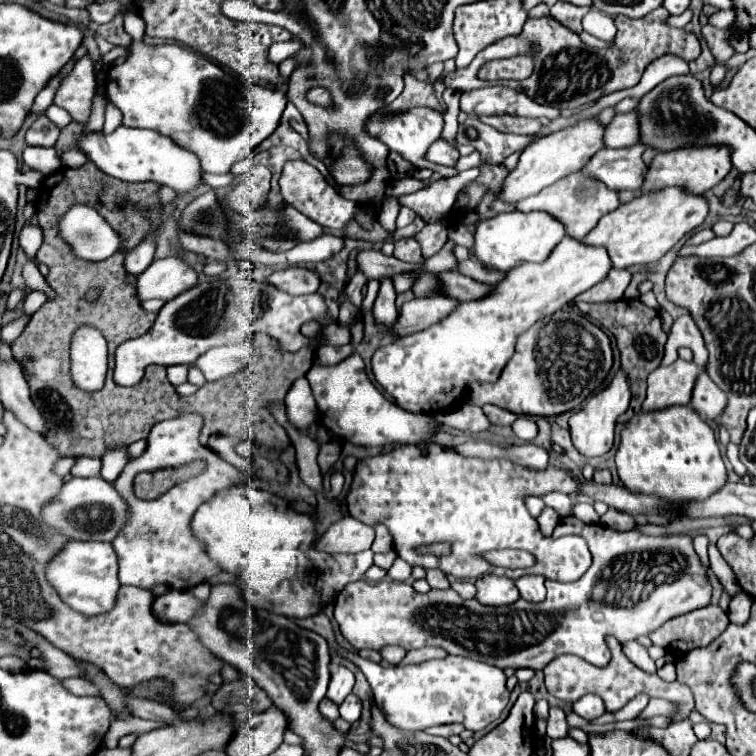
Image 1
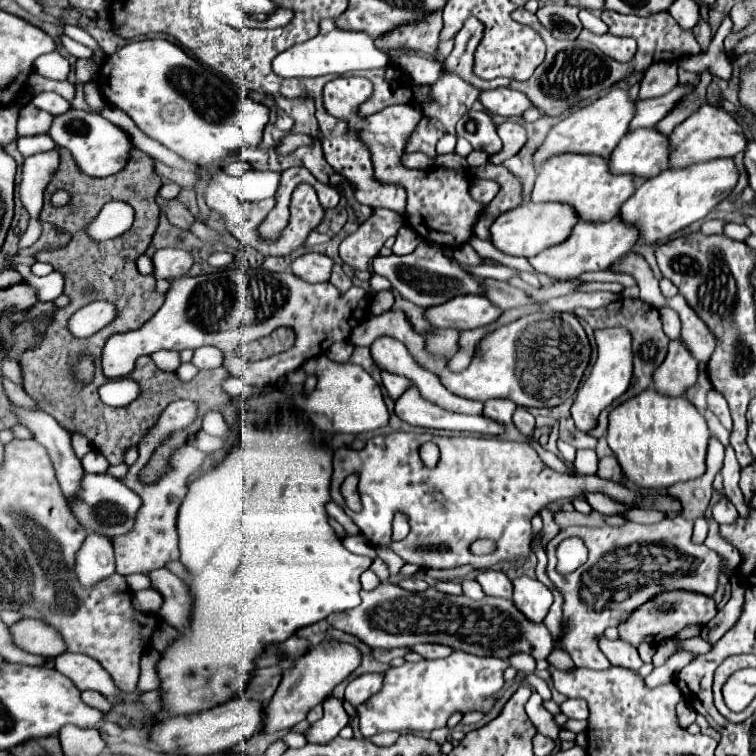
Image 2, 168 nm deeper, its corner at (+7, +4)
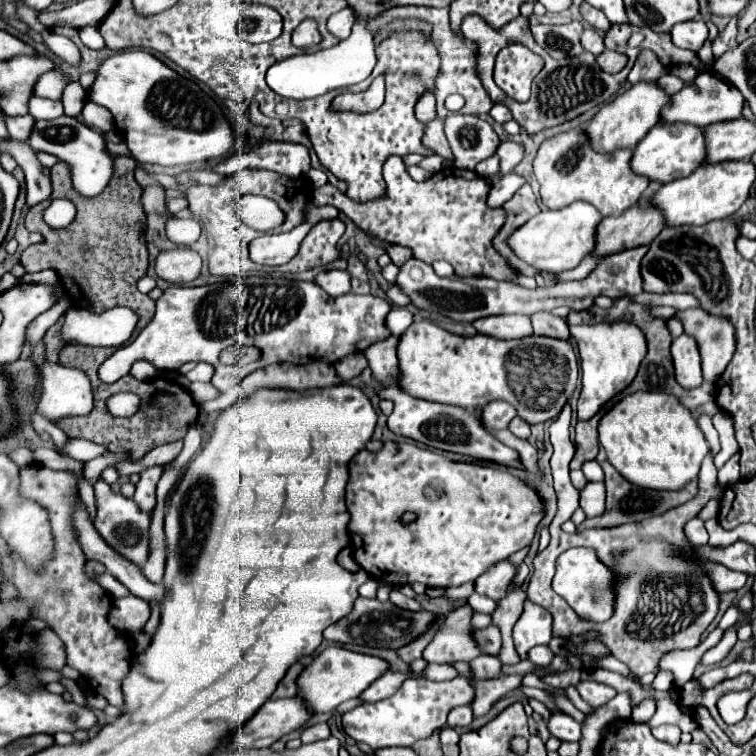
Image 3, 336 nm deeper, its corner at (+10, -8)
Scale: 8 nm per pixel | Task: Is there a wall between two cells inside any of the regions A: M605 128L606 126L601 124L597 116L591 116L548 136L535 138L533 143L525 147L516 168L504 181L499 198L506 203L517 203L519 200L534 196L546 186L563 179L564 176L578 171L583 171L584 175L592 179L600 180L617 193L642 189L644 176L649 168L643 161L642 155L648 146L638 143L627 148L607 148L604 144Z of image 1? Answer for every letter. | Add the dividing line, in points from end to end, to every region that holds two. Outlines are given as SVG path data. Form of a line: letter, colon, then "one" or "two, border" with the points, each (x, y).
A: two, border (606, 147), (597, 151), (581, 168), (582, 170)

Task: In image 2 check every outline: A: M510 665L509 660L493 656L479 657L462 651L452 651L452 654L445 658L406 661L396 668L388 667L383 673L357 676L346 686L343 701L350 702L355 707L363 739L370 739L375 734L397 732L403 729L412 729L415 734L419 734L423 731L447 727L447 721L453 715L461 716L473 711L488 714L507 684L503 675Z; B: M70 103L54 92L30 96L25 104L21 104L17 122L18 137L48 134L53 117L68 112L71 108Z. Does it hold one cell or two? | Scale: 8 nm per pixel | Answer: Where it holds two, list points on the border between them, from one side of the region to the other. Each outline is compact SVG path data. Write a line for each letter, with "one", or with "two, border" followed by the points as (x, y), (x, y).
A: two, border (383, 673), (382, 683), (378, 690), (355, 707)
B: two, border (29, 100), (41, 109), (44, 109), (52, 117)

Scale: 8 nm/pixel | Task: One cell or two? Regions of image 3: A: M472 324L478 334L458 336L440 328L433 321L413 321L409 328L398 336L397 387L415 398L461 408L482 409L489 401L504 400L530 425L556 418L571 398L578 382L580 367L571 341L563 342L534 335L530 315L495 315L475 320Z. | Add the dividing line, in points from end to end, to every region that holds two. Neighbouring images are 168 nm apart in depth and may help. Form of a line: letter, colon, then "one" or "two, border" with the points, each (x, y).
A: two, border (478, 333), (484, 333), (501, 339), (517, 339), (533, 335)

